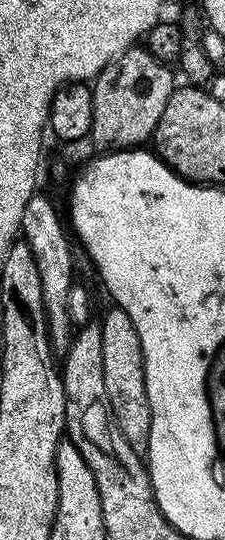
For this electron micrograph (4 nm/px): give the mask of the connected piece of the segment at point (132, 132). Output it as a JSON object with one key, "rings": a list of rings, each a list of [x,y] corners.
{"rings":[[[131,47],[119,57],[115,57],[109,65],[93,78],[92,88],[92,127],[89,144],[94,144],[98,151],[117,151],[142,147],[153,138],[156,127],[160,123],[160,115],[164,115],[164,107],[168,107],[168,99],[172,99],[176,88],[175,70],[167,62],[156,59],[145,47]]]}

